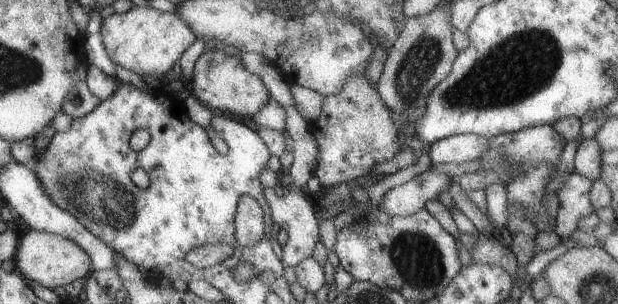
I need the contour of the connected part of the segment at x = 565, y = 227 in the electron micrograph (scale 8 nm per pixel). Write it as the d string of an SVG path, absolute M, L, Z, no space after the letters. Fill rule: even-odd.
M576 173L568 175L562 187L556 191L559 204L556 209L554 231L560 239L567 238L576 230L578 219L592 213L588 192L592 181Z

